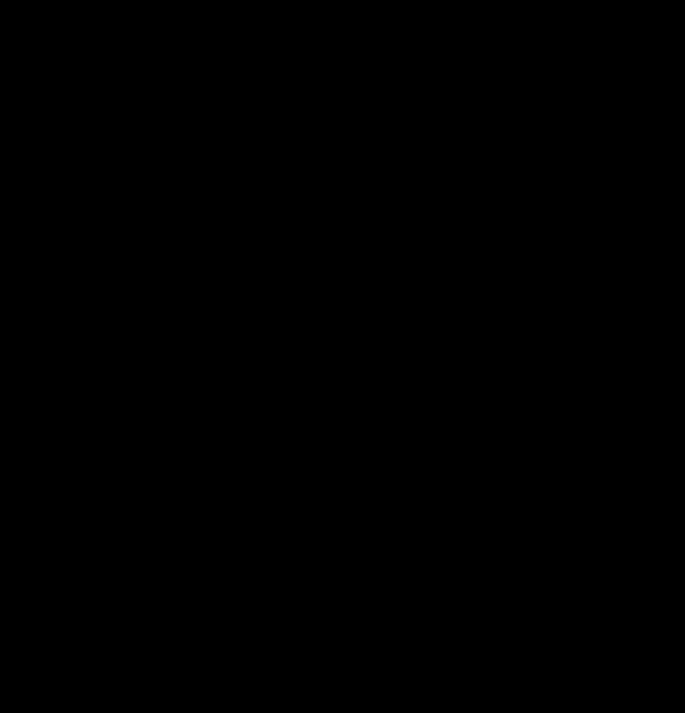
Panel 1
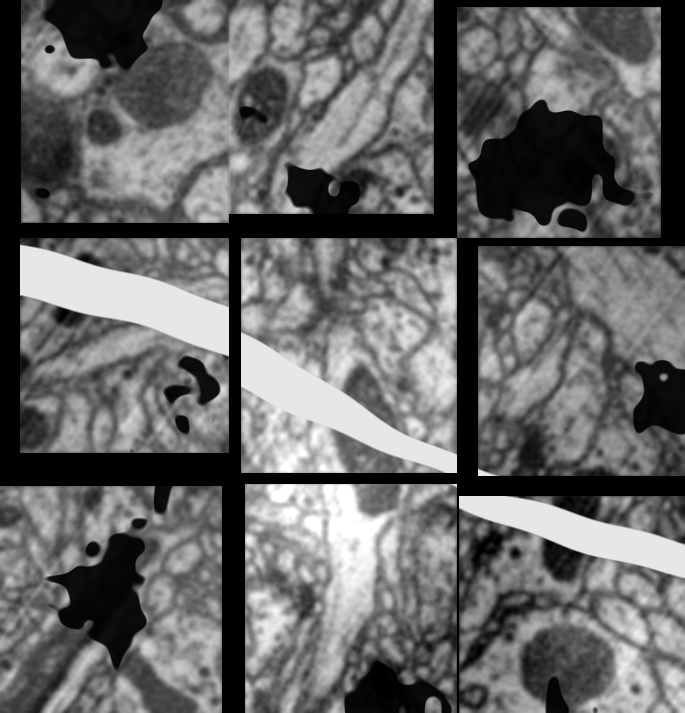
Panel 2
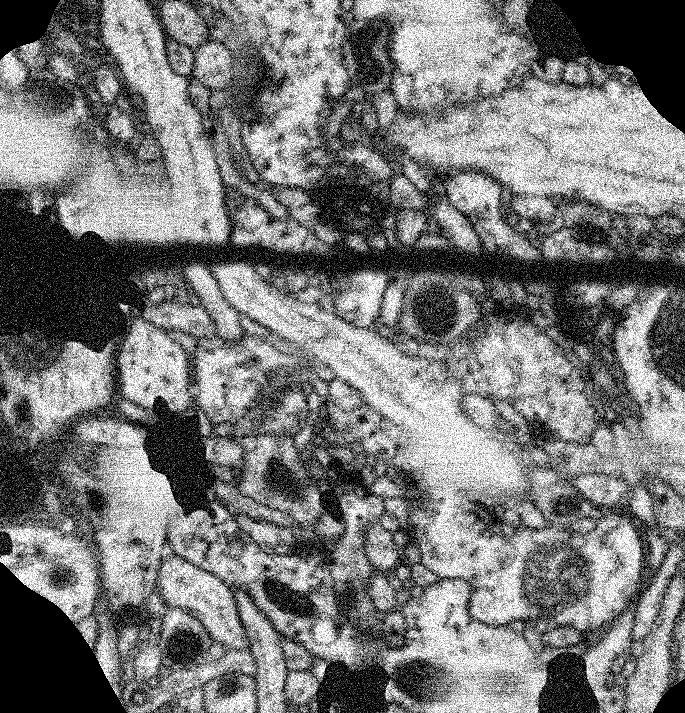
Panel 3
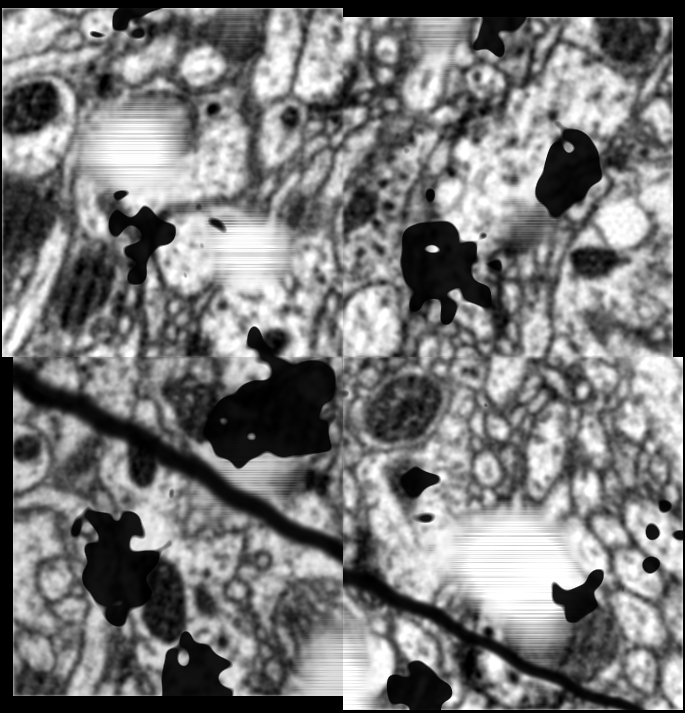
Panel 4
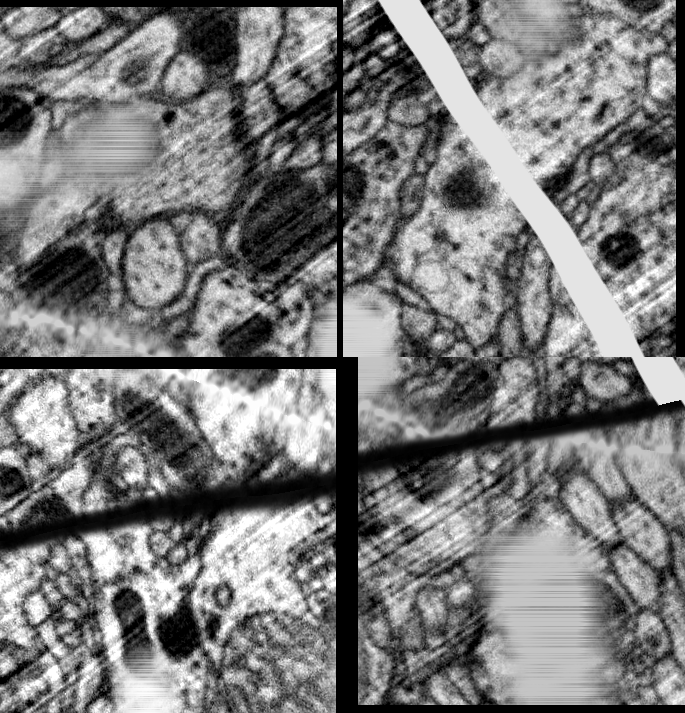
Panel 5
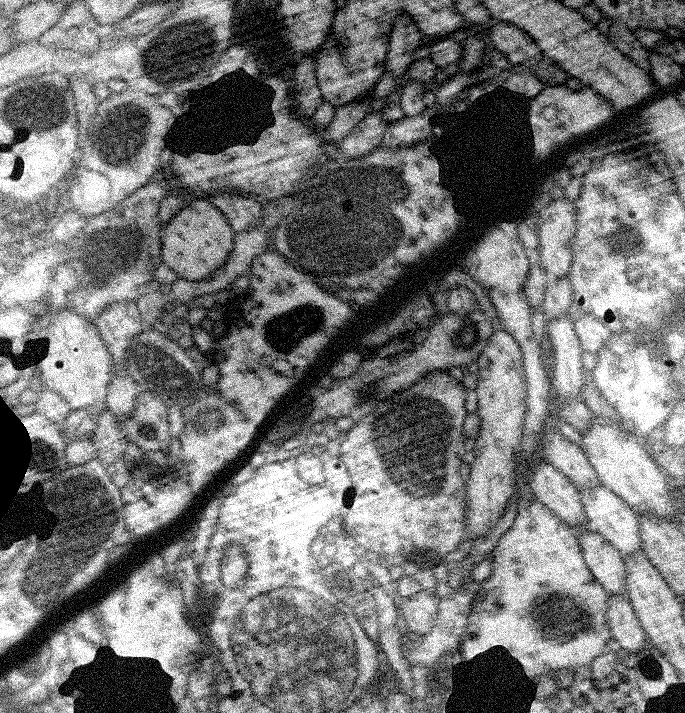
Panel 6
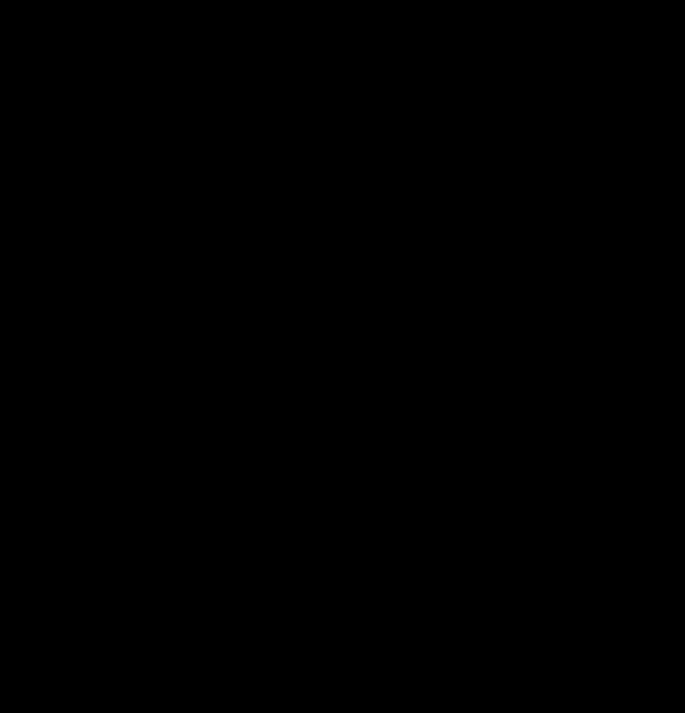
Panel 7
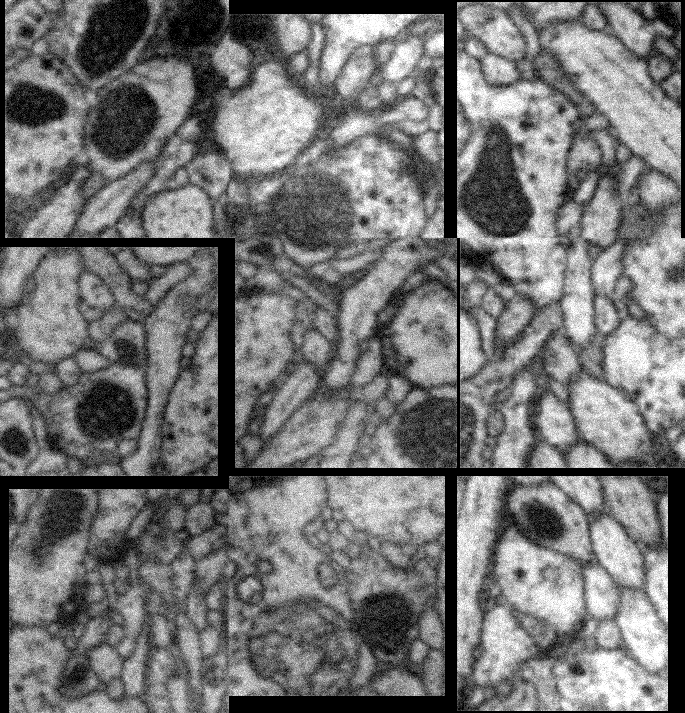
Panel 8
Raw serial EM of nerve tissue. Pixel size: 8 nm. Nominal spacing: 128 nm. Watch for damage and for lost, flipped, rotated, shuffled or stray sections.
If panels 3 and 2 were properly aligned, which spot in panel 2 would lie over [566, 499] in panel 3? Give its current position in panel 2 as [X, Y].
[378, 652]

